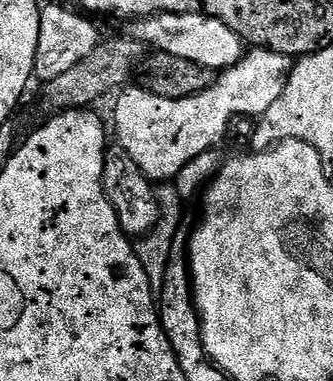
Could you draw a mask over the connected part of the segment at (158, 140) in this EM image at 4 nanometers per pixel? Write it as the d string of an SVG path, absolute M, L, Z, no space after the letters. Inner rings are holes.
M254 48L249 52L243 53L242 58L235 64L235 66L229 66L227 70L221 71L221 73L215 77L214 82L207 90L200 92L191 98L168 100L167 98L161 98L155 94L150 94L141 88L133 88L134 90L130 90L131 88L123 89L121 93L117 95L117 98L119 97L118 103L114 106L114 126L112 122L113 137L114 134L118 137L115 138L117 145L122 146L124 148L124 152L128 152L128 156L132 156L132 160L136 160L136 168L140 168L140 172L144 172L144 176L146 178L150 179L150 181L155 184L169 183L171 180L174 180L174 177L176 177L177 174L189 164L189 162L196 161L201 154L208 153L218 141L221 143L223 139L225 139L226 130L230 127L231 118L237 118L239 116L261 116L264 112L268 112L268 108L272 108L272 103L278 99L280 92L284 92L284 88L286 87L286 77L290 74L291 65L291 59L287 58L284 54L277 54L271 50L259 50Z

